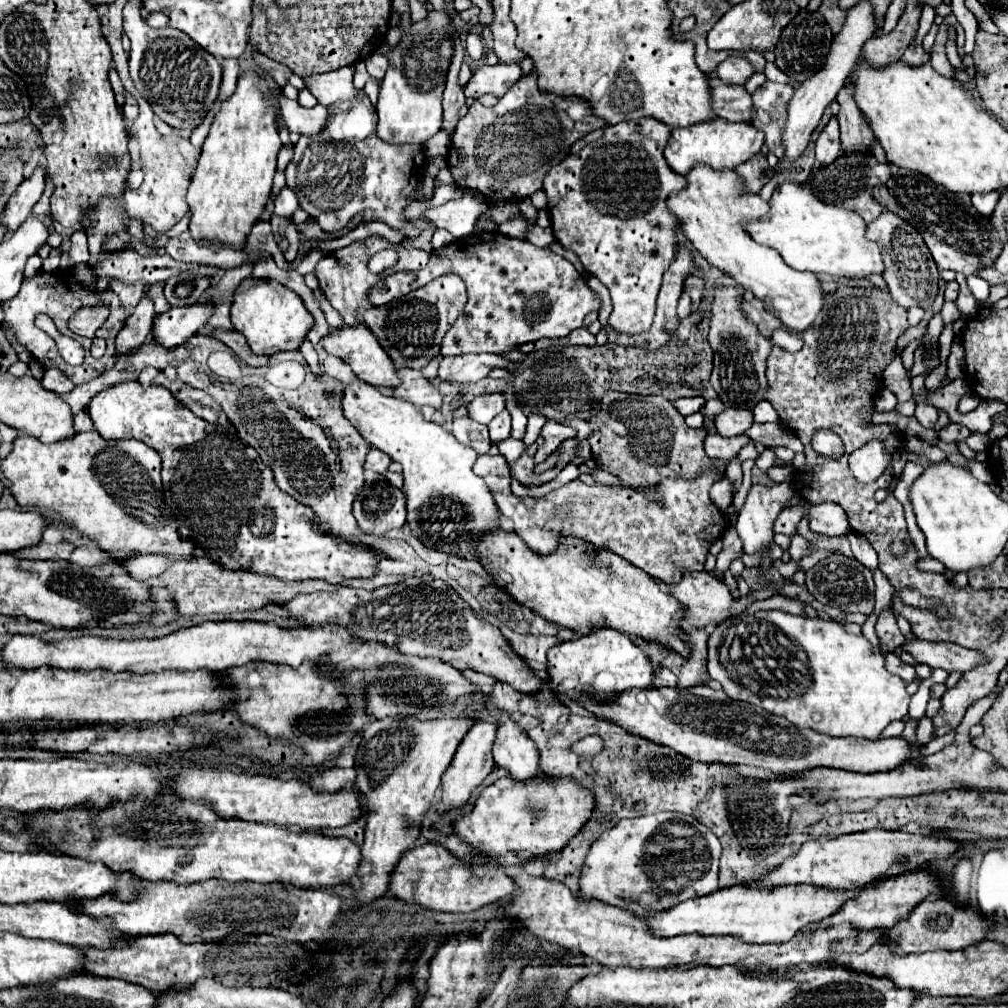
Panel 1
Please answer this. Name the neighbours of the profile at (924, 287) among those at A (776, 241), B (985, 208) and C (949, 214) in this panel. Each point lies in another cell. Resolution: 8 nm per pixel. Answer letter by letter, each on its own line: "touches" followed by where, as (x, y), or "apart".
A: touches (878, 248)
B: apart
C: touches (918, 232)

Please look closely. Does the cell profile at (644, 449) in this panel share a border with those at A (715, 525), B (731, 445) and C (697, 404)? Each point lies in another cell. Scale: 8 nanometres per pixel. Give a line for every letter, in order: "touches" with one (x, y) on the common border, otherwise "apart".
A: touches (693, 478)
B: touches (707, 454)
C: touches (677, 410)

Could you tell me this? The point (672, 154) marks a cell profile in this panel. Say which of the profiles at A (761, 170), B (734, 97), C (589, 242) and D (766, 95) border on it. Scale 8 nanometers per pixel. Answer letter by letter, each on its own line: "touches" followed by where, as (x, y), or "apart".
A: touches (749, 158)
B: touches (732, 121)
C: touches (666, 159)
D: touches (760, 130)

